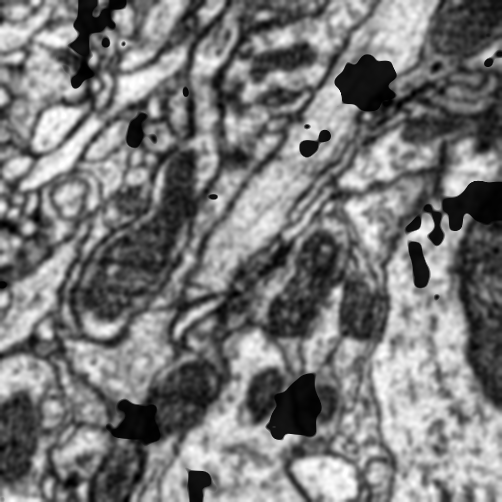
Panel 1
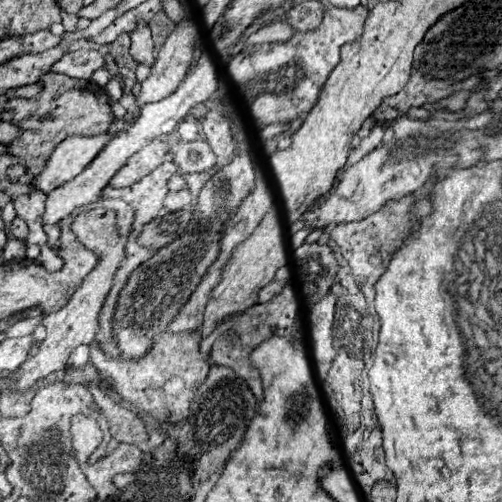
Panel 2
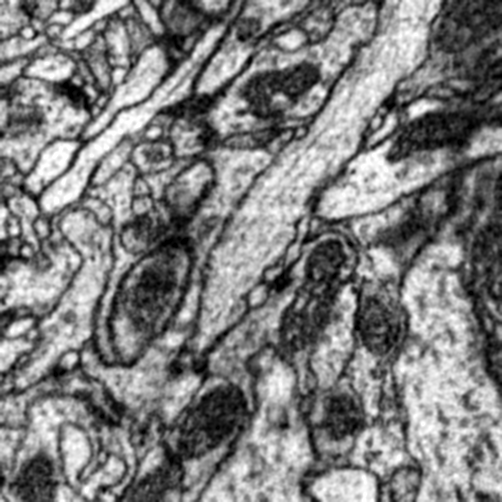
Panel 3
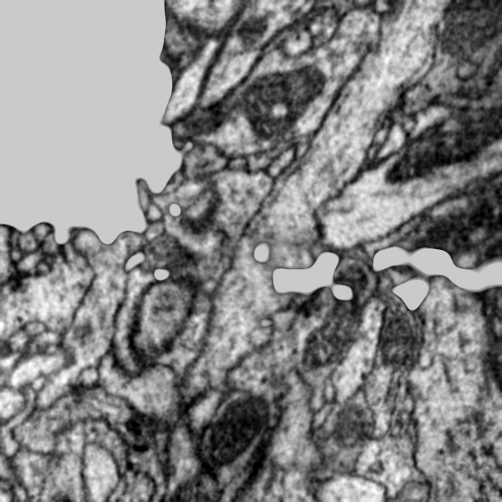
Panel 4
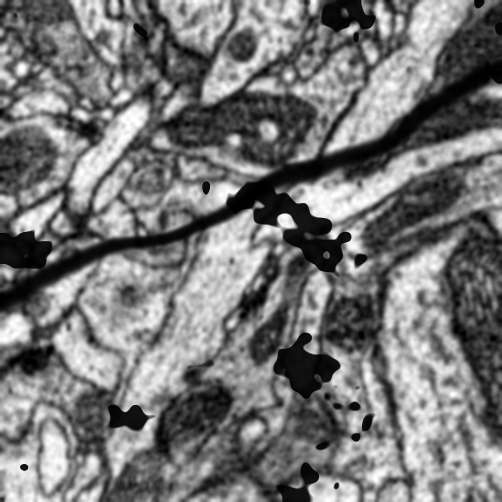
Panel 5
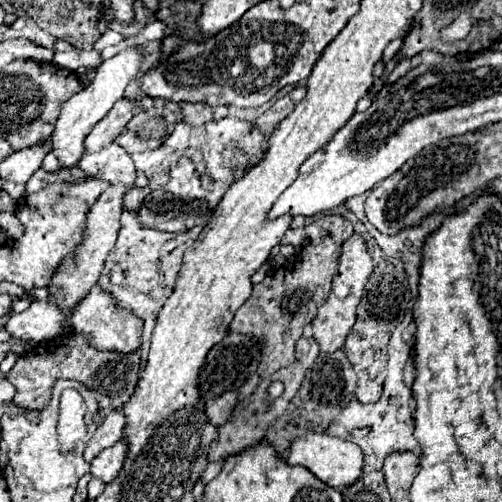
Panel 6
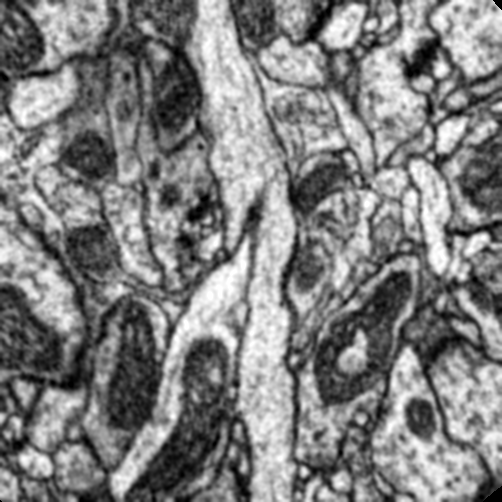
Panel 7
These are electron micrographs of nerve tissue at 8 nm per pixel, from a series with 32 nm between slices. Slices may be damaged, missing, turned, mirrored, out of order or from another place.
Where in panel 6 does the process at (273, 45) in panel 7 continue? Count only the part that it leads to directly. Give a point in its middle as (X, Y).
(111, 329)

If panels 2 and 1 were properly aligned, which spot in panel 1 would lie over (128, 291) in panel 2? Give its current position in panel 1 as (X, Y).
(97, 266)

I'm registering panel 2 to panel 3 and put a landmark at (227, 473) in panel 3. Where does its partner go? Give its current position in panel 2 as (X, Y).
(243, 464)

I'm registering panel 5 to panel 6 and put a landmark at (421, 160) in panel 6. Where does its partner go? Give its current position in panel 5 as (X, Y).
(407, 192)

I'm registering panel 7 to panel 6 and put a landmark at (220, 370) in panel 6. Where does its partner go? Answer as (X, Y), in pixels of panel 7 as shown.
(182, 83)

